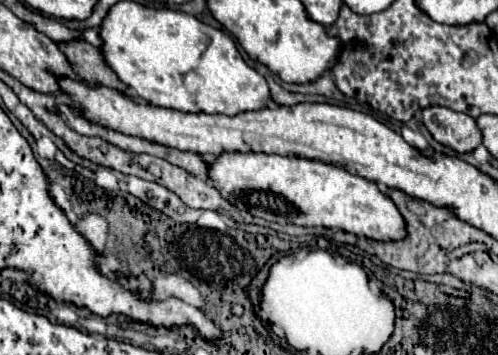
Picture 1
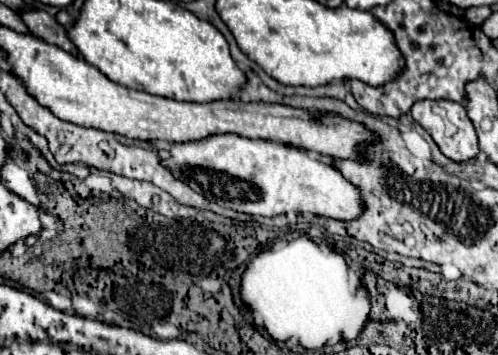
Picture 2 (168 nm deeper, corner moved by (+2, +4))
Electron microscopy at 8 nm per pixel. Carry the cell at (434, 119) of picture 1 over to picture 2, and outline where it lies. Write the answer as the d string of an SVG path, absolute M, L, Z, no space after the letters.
M418 100L412 108L410 114L414 118L414 122L418 122L430 136L432 140L438 144L440 152L454 160L454 162L466 162L478 156L478 138L476 138L476 130L468 118L468 114L464 112L464 106L452 100Z

